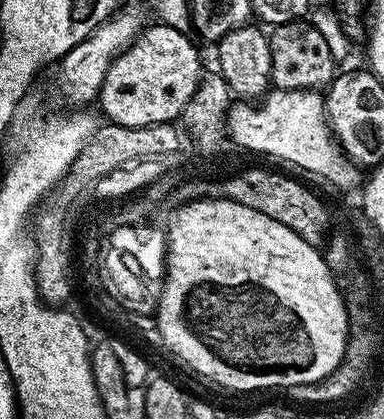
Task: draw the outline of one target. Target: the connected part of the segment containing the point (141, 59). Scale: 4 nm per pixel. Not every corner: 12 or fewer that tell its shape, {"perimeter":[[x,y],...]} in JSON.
{"perimeter":[[157,21],[109,66],[121,127],[173,123],[201,83],[190,36]]}

